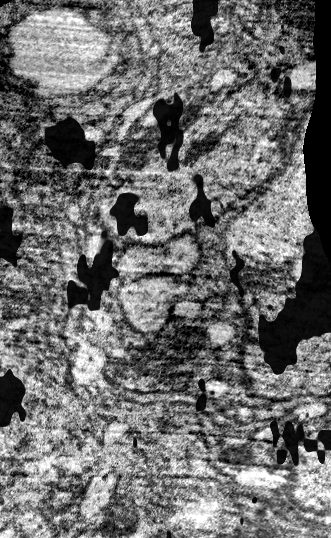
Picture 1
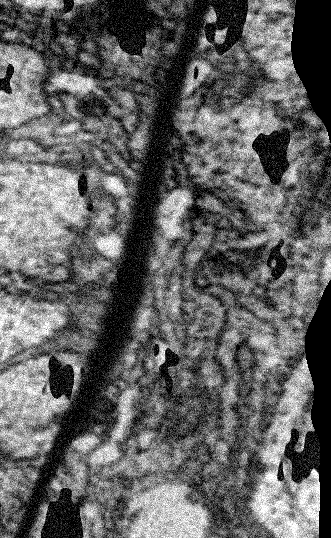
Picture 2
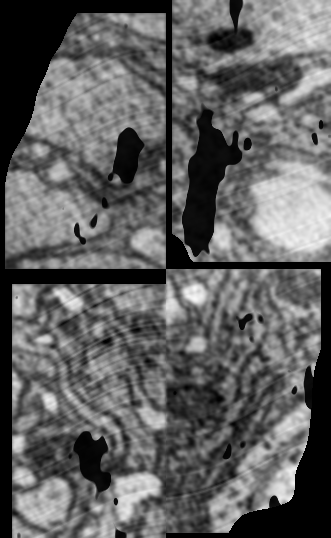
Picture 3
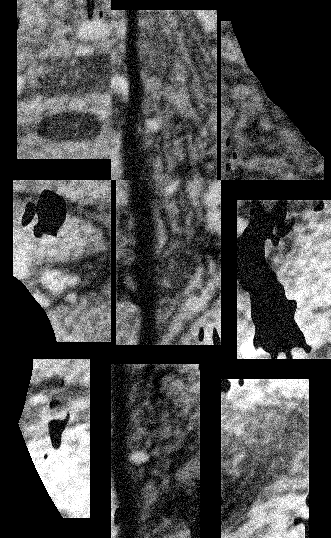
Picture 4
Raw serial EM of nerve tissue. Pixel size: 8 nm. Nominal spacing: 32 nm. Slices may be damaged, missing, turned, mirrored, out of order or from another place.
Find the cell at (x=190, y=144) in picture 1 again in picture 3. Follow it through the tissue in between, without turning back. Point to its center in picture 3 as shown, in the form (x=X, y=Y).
(x=209, y=26)

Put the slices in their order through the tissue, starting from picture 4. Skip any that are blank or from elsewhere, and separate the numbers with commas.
4, 3, 2, 1

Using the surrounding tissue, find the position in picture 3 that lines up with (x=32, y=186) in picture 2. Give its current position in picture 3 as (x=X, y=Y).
(x=123, y=91)

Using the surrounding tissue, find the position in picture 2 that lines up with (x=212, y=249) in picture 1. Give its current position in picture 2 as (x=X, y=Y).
(x=90, y=329)

